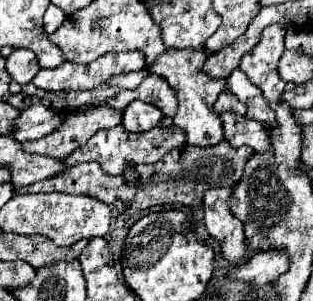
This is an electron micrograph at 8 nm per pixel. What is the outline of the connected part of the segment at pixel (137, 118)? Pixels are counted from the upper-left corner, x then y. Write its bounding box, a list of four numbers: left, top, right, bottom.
[123,101,163,133]

